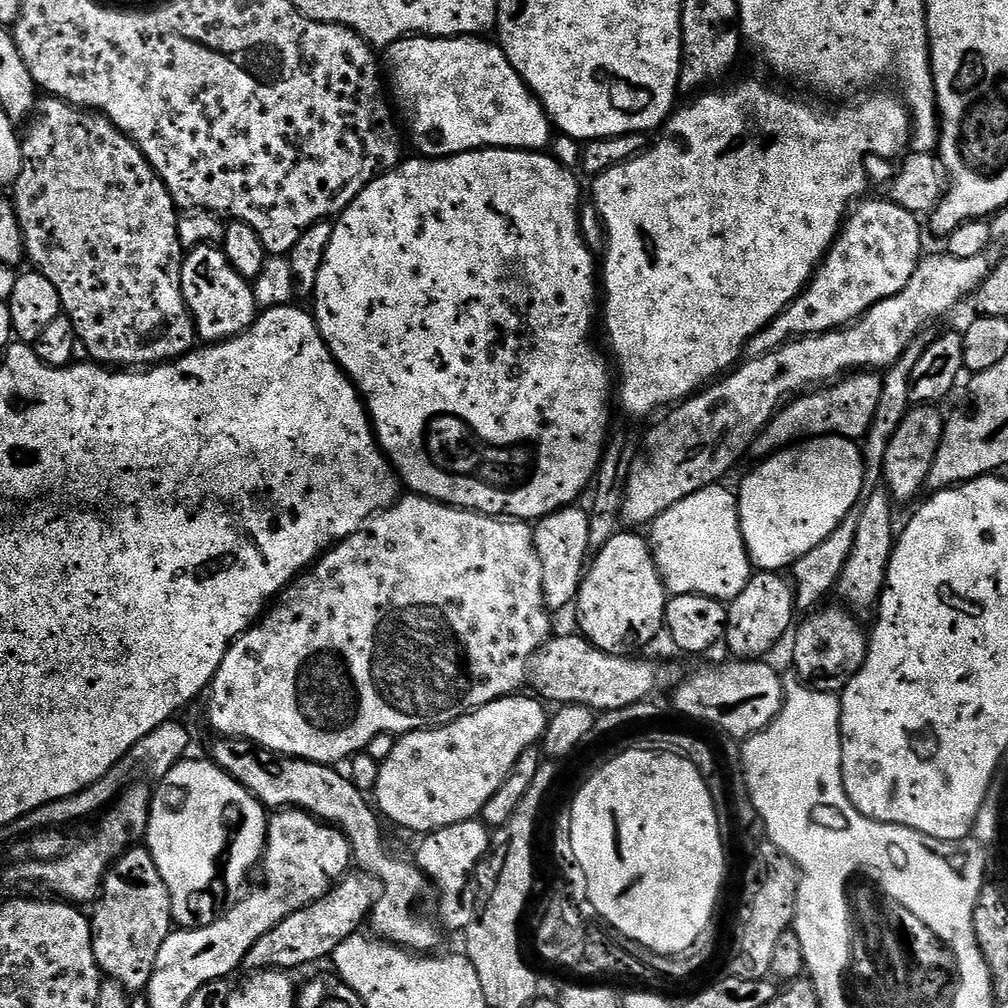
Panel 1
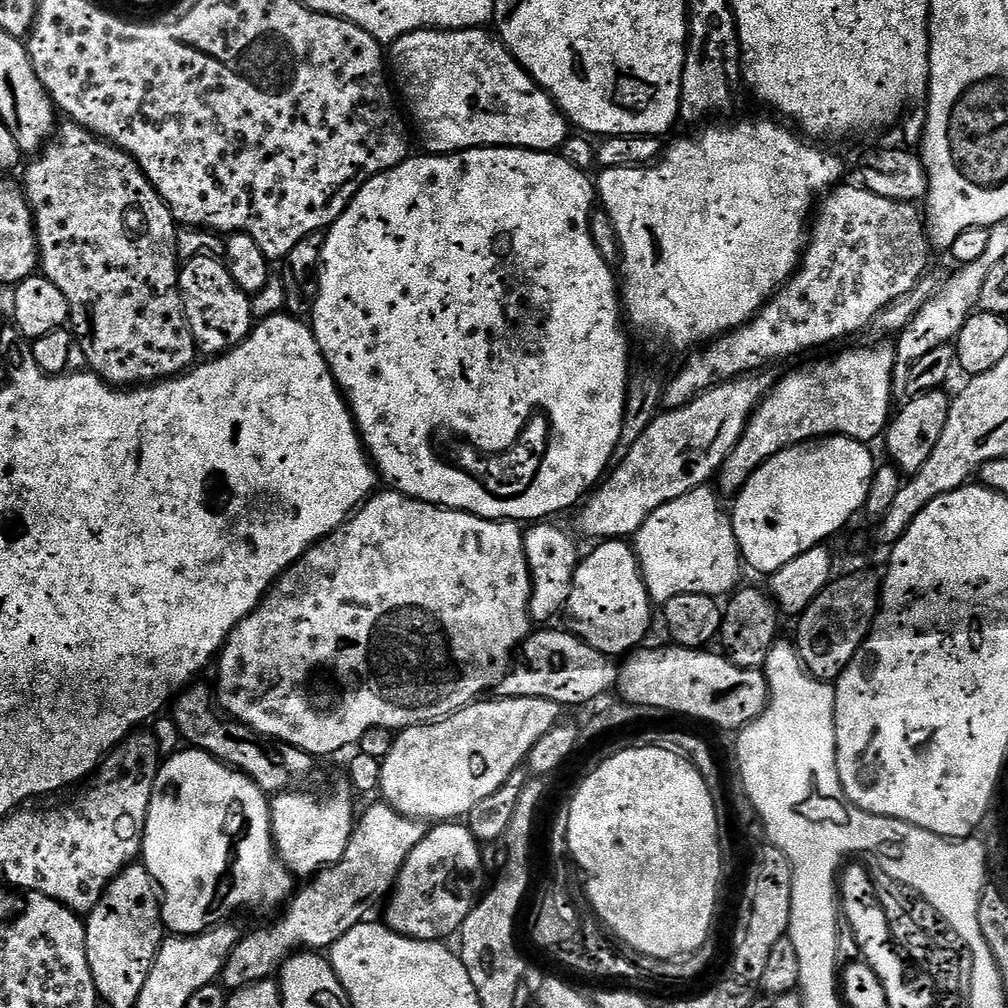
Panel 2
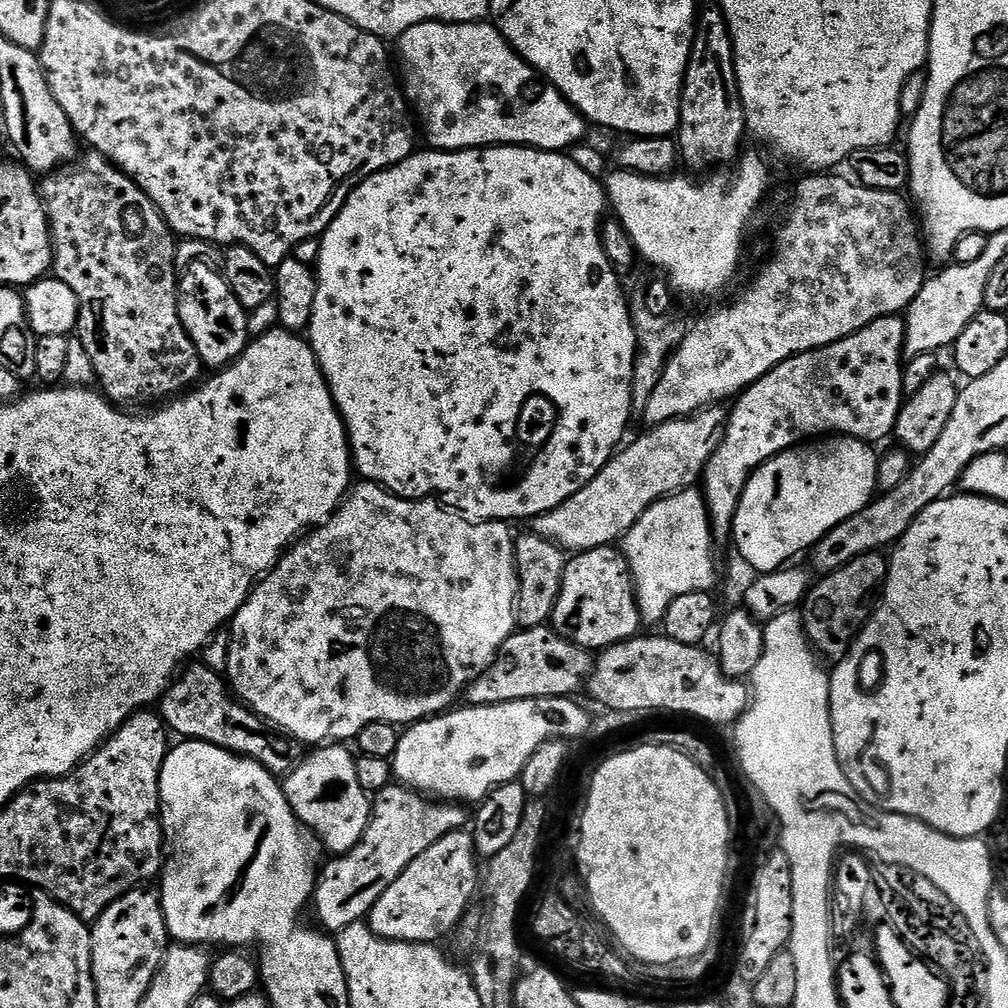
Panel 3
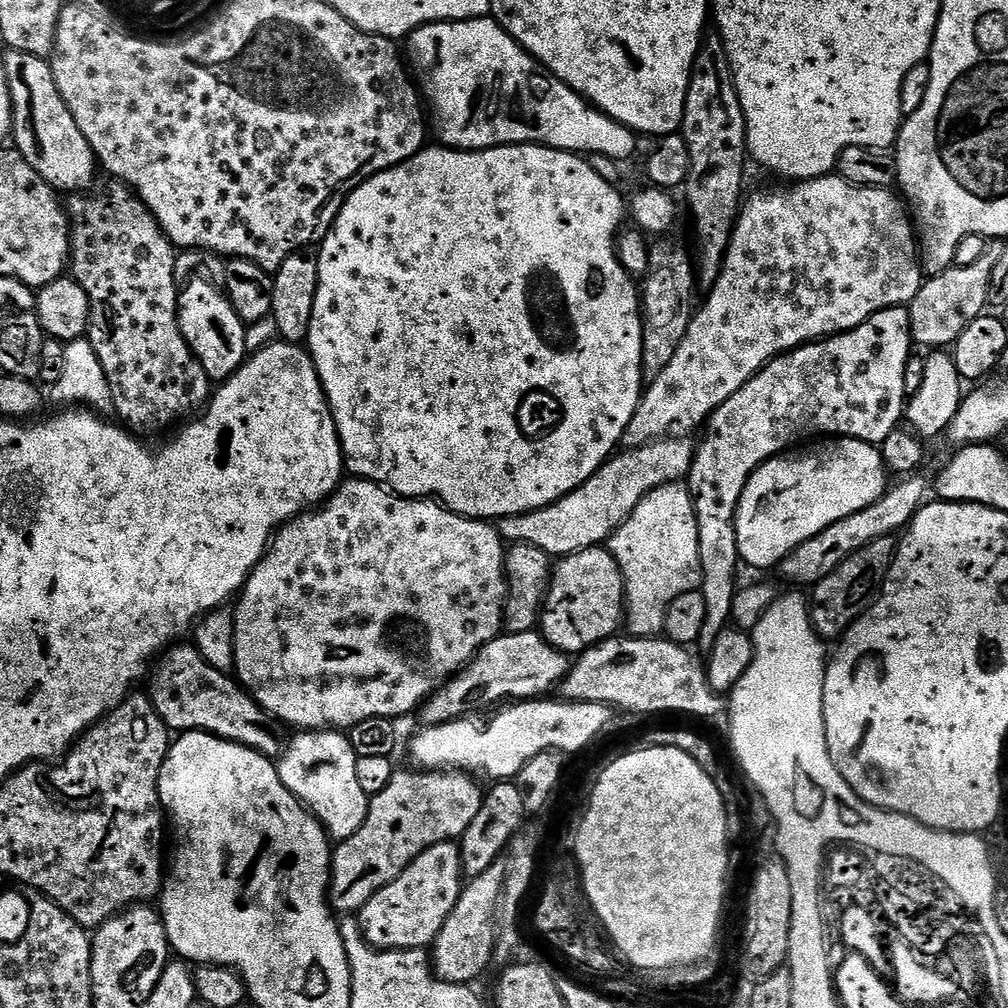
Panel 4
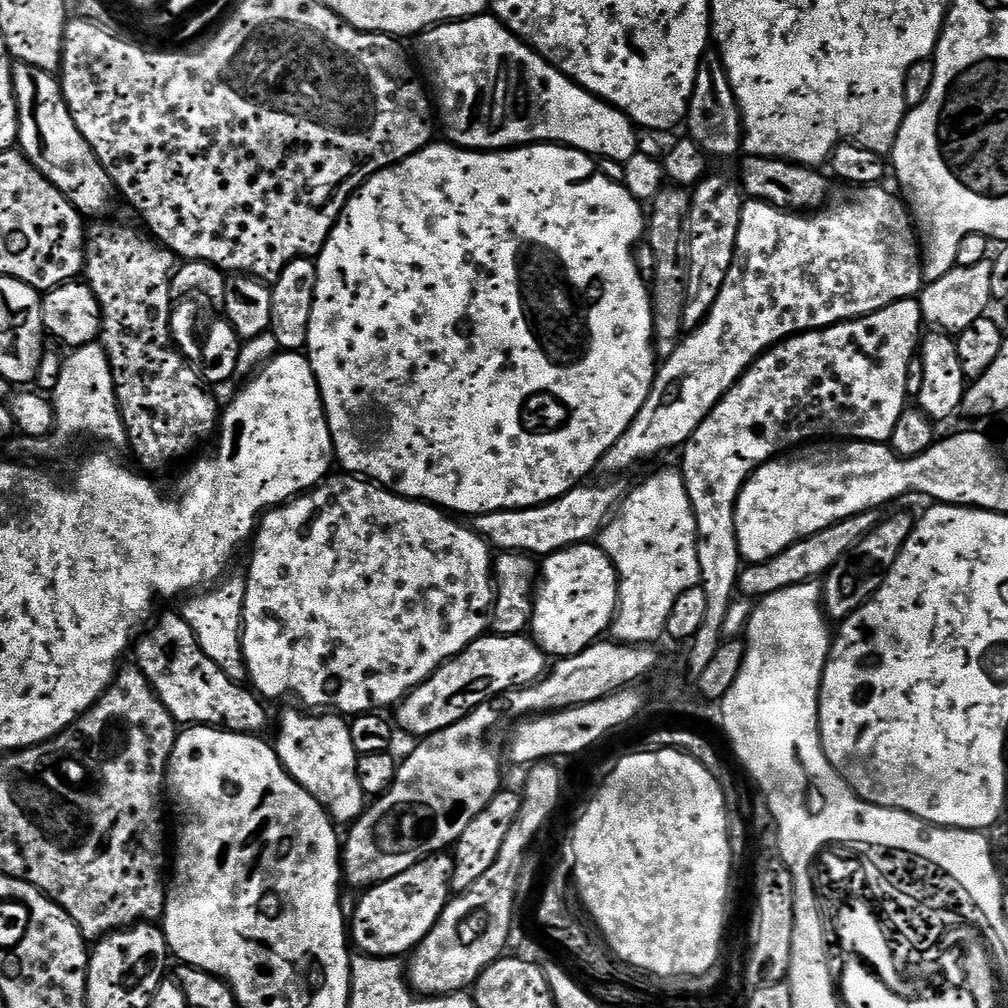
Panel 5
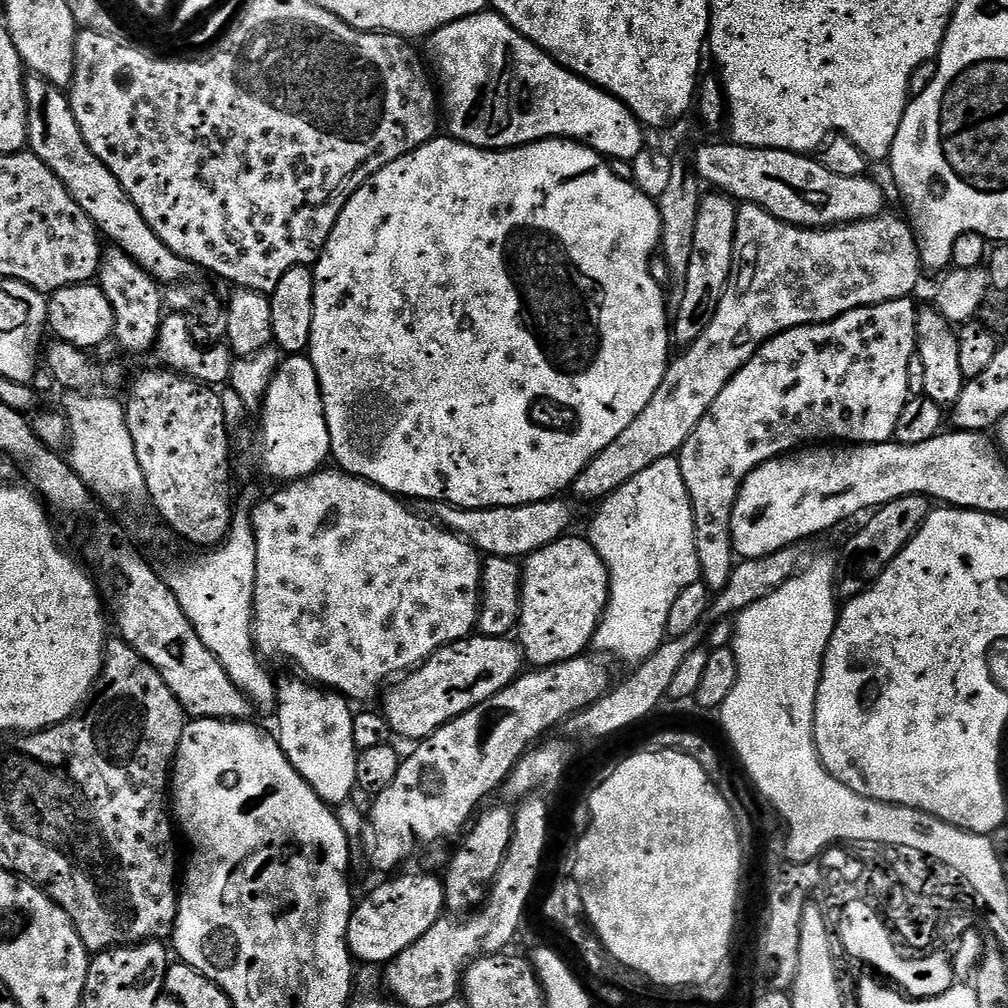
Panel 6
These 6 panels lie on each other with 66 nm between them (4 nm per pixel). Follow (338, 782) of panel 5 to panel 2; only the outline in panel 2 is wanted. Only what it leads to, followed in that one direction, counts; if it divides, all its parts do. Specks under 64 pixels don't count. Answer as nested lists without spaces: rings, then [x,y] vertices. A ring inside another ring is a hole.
[[[344,782],[337,786],[336,792],[329,794],[328,804],[308,792],[300,791],[304,790],[289,790],[271,797],[272,836],[280,859],[293,877],[311,878],[321,868],[337,864],[346,854],[346,846],[350,846],[354,827],[354,796],[349,785]]]

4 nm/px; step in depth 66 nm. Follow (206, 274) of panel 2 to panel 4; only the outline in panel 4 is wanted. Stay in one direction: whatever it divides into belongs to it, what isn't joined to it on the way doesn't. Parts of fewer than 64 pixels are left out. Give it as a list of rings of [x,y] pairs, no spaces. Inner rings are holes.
[[[193,278],[183,285],[176,302],[176,313],[180,319],[180,329],[191,346],[192,352],[208,371],[213,382],[223,382],[240,369],[249,355],[246,350],[248,329],[242,318],[228,301],[227,295],[207,278]]]

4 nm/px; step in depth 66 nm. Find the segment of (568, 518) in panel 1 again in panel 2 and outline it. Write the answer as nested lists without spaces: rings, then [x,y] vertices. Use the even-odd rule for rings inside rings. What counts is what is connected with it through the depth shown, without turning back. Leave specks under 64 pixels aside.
[[[532,522],[523,529],[526,562],[532,579],[532,593],[528,603],[528,616],[533,625],[548,626],[556,615],[563,613],[568,606],[570,586],[578,563],[576,544],[559,528],[556,522]]]

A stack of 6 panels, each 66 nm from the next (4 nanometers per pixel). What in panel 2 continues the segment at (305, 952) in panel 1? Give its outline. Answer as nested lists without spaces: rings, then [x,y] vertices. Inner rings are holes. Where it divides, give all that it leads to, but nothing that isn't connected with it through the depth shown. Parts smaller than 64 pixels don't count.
[[[387,802],[379,803],[370,805],[361,820],[359,817],[343,858],[337,864],[321,868],[311,877],[305,883],[308,885],[291,897],[290,903],[283,909],[285,912],[281,920],[249,936],[248,933],[241,935],[234,950],[230,950],[218,977],[225,989],[245,988],[254,982],[275,977],[284,961],[297,950],[331,949],[332,944],[346,934],[346,930],[354,930],[354,926],[367,917],[364,915],[391,893],[406,858],[410,858],[410,850],[422,842],[426,824],[425,821],[402,815]]]

